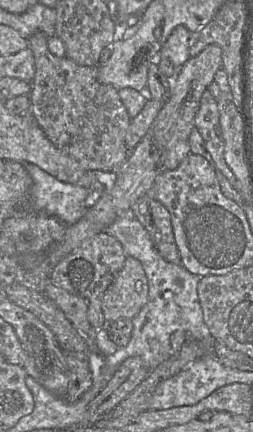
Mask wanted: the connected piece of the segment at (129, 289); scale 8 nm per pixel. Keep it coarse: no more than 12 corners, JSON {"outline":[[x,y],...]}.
{"outline":[[127,256],[102,297],[106,322],[133,317],[148,300],[139,260]]}

